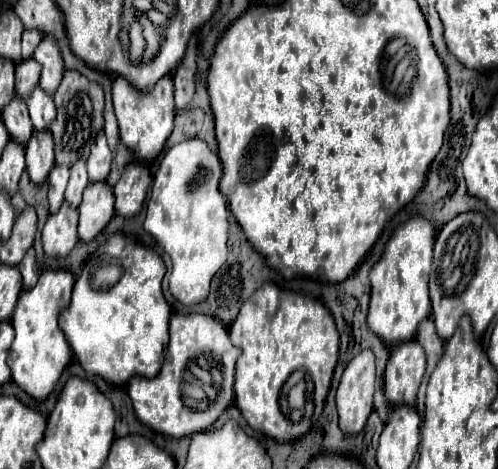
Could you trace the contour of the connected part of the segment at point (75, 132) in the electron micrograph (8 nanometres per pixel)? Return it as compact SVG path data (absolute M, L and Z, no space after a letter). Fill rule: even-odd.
M66 71L64 79L54 93L54 103L58 109L56 121L50 125L50 133L54 137L56 165L74 165L80 159L88 159L94 137L104 127L104 91L98 83L88 81L78 71Z

